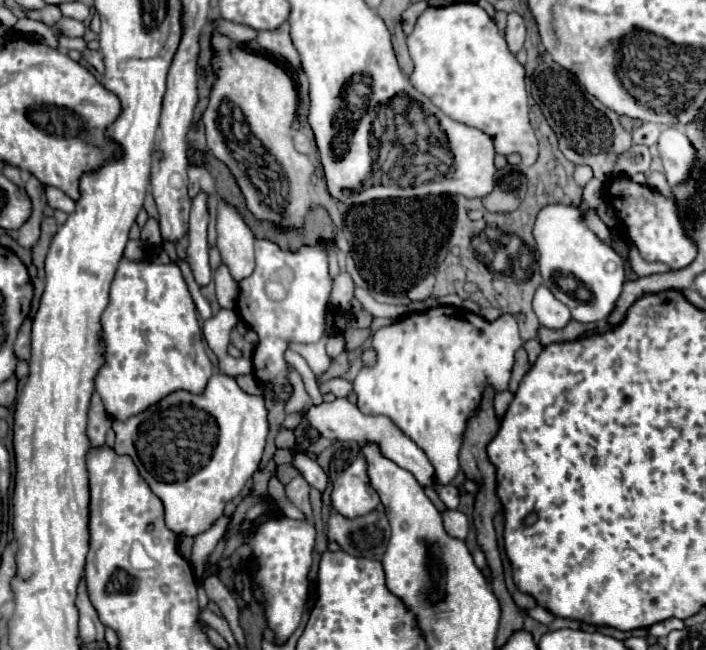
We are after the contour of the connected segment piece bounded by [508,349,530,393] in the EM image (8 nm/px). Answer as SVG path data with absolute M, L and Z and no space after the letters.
M518 349L516 353L516 361L514 361L514 367L512 367L512 379L510 379L510 391L514 393L518 389L518 383L522 381L522 377L528 373L530 365L528 365L528 357L526 357L526 351L524 349Z

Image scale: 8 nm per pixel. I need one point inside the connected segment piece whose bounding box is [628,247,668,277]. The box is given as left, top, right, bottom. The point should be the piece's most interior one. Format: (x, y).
(641, 267)

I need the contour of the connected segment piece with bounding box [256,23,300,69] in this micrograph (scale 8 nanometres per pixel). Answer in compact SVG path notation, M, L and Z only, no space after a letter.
M288 23L280 25L278 29L272 29L272 31L260 31L256 41L260 43L260 47L266 53L280 55L282 59L286 59L292 69L300 67L300 57L298 57L296 47L294 47L294 43L290 39L290 25Z

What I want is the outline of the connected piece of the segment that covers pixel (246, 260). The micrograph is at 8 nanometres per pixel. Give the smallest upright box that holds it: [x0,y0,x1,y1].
[218,203,254,281]

